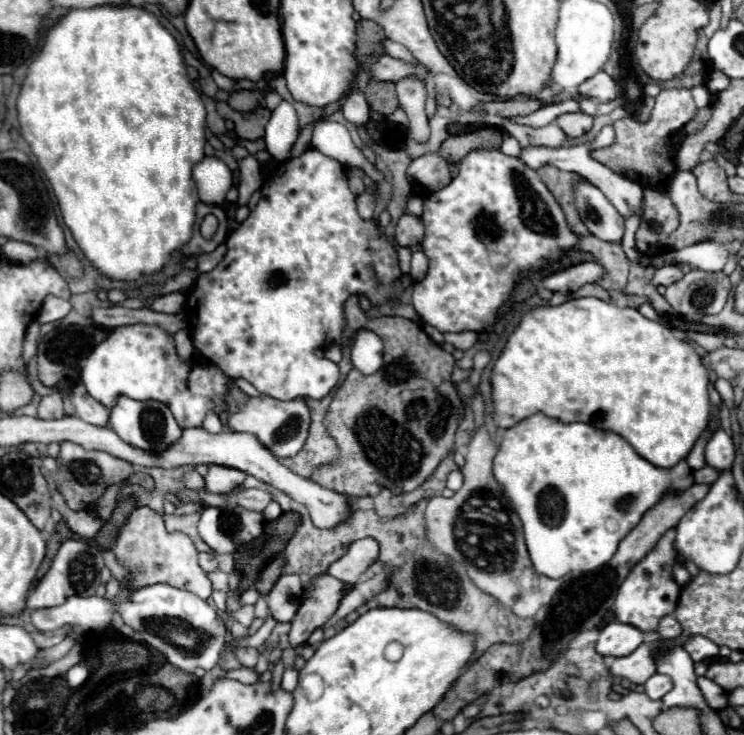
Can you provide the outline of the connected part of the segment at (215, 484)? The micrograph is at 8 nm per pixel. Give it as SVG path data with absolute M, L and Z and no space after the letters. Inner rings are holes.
M209 465L209 473L205 477L205 489L209 493L229 493L235 487L239 487L245 479L243 471L229 469L229 467L219 467L219 465Z

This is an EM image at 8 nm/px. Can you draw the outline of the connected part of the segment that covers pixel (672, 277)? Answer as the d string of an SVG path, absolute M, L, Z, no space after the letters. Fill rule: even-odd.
M671 265L671 267L661 267L661 269L655 269L655 275L651 279L653 285L671 285L675 281L679 281L683 277L683 273L679 271L677 265Z

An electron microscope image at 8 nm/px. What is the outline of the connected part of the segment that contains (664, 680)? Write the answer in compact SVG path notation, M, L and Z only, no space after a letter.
M655 673L653 677L647 679L645 683L645 693L651 697L651 699L661 699L665 693L669 693L673 689L673 681L667 677L667 675L661 675L661 673Z

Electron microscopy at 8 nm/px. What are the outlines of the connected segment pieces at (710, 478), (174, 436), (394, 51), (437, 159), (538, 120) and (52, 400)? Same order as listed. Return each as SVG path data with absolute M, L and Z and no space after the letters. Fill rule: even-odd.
M705 465L703 469L699 471L693 471L693 477L695 477L695 483L703 483L703 485L713 485L717 481L717 477L721 475L721 471Z
M119 397L117 405L111 409L109 425L125 443L149 453L163 453L165 449L175 445L183 433L167 405L159 401L135 401L129 397Z
M385 41L385 49L387 49L387 53L391 55L391 57L397 57L397 59L405 59L405 61L415 61L413 59L413 55L403 47L403 45L397 45L397 43L393 43L393 41Z
M425 153L423 157L413 159L407 167L409 183L421 185L421 189L427 193L443 189L449 185L451 177L451 165L439 153Z
M567 99L549 107L541 107L535 113L529 115L521 115L521 117L513 117L511 121L517 121L521 125L529 125L529 127L545 127L549 123L553 123L559 115L563 113L571 113L571 111L579 111L579 103L575 99Z
M51 393L49 397L43 397L39 403L39 419L59 419L63 417L63 399L59 393Z

